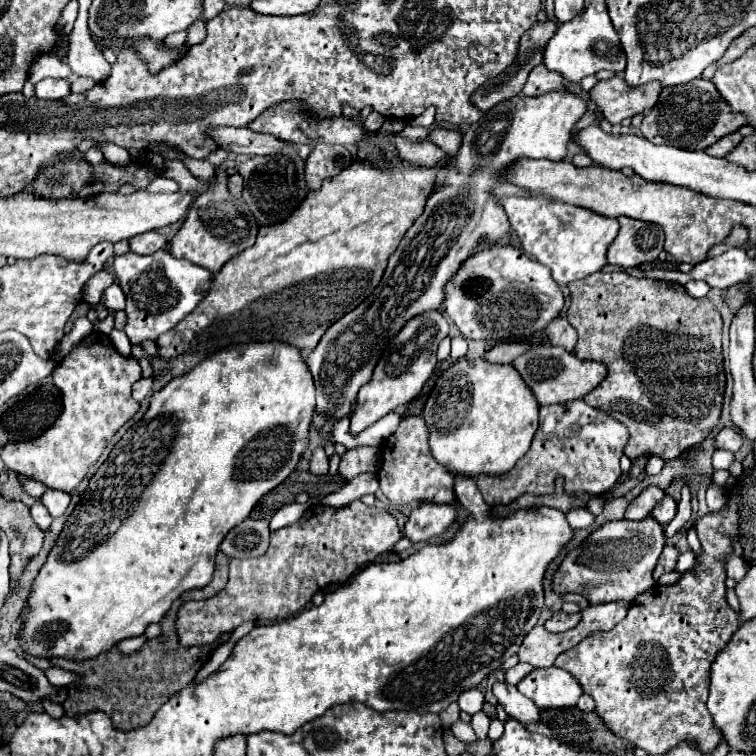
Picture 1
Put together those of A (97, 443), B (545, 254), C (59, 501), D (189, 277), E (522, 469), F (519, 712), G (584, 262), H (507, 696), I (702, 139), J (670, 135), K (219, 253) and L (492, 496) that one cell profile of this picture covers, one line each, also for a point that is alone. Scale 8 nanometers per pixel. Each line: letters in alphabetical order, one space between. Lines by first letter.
A
B G
C
D
E L
F H
I J
K

